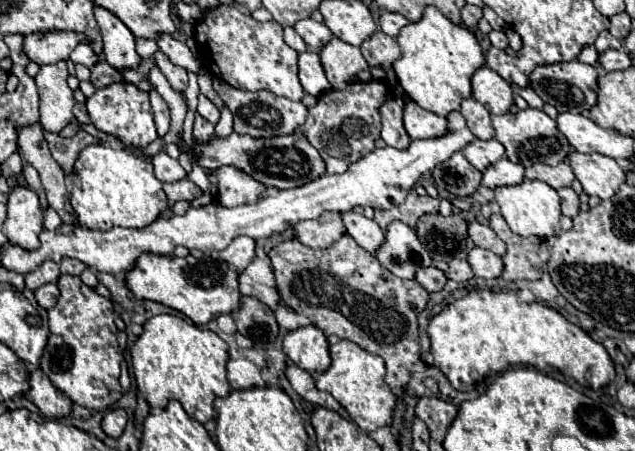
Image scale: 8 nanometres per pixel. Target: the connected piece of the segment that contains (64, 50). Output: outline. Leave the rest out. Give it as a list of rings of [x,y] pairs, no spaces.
[[[51,31],[51,33],[33,33],[25,37],[25,53],[37,65],[55,63],[59,59],[67,59],[69,53],[79,43],[91,43],[87,35],[75,31]]]

